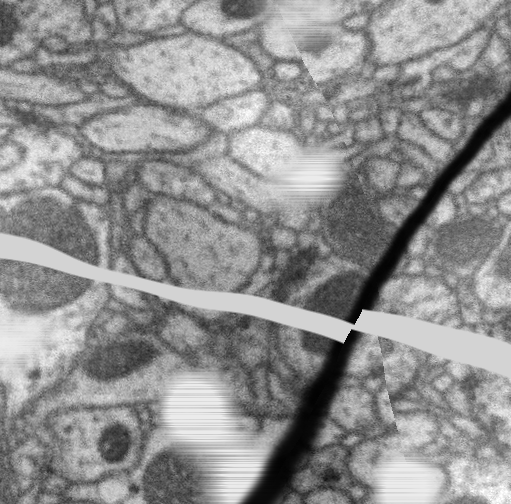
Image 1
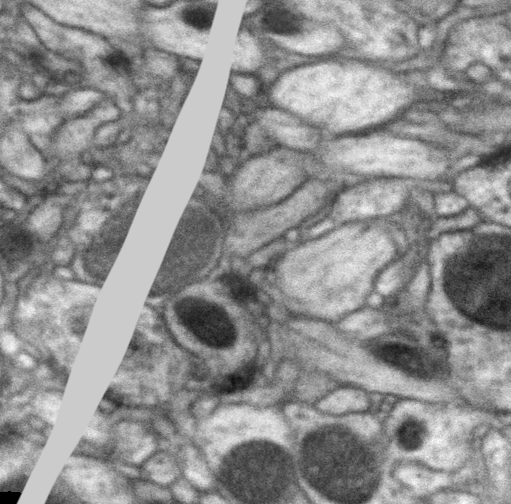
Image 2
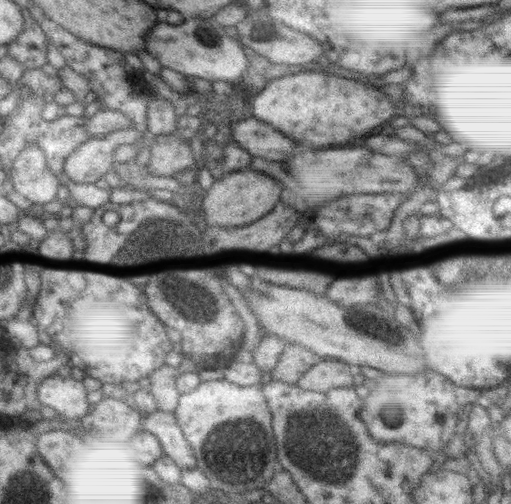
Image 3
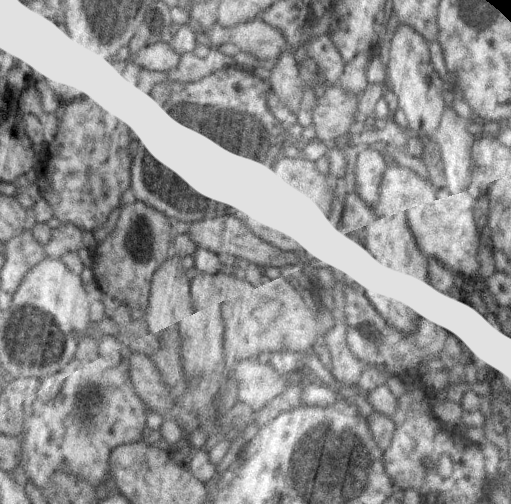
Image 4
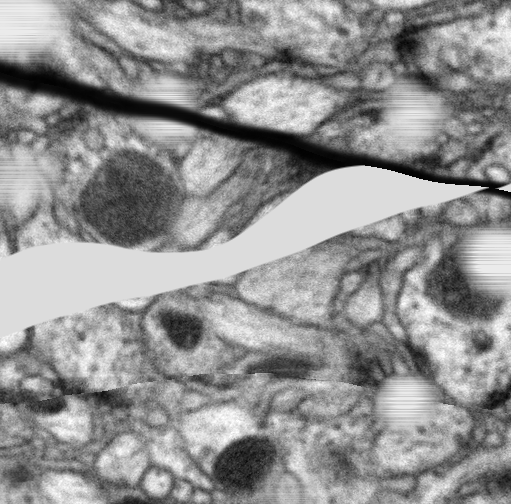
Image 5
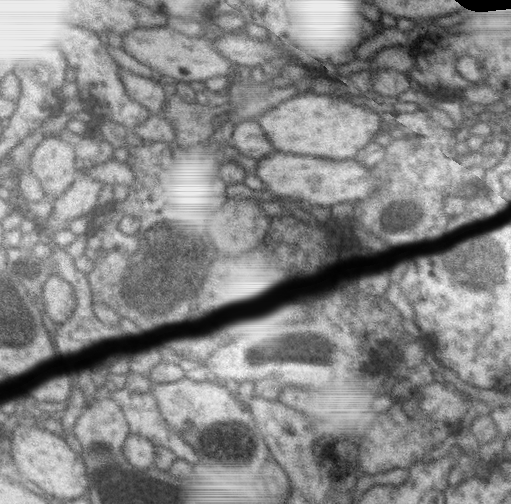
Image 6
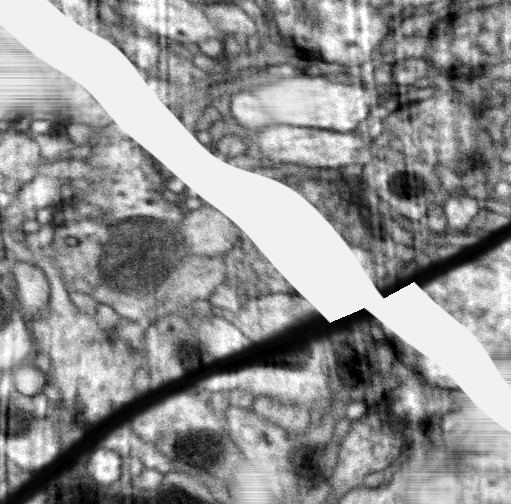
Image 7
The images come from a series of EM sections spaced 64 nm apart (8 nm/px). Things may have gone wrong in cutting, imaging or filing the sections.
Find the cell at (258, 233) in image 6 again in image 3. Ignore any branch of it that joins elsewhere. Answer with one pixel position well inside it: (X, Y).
(238, 199)

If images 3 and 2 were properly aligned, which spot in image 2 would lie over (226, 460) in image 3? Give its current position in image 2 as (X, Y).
(241, 480)

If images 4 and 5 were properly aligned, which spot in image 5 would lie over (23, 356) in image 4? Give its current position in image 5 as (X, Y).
(260, 481)

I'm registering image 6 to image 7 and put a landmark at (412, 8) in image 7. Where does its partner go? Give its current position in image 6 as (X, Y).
(391, 20)

